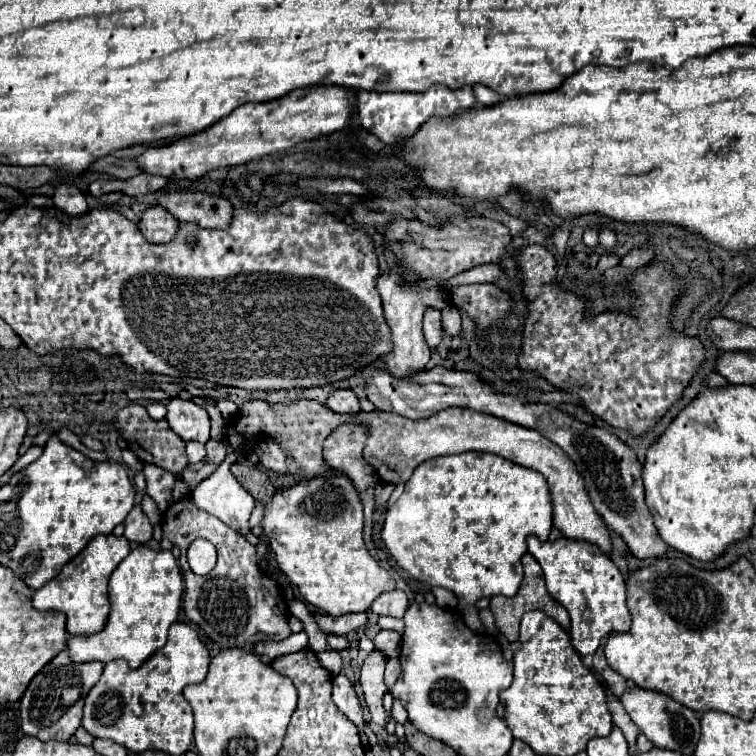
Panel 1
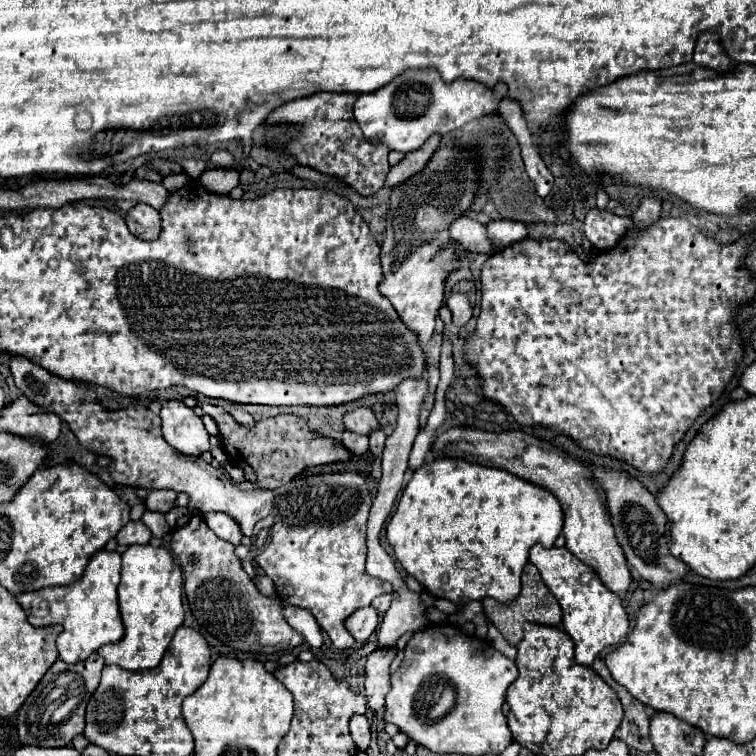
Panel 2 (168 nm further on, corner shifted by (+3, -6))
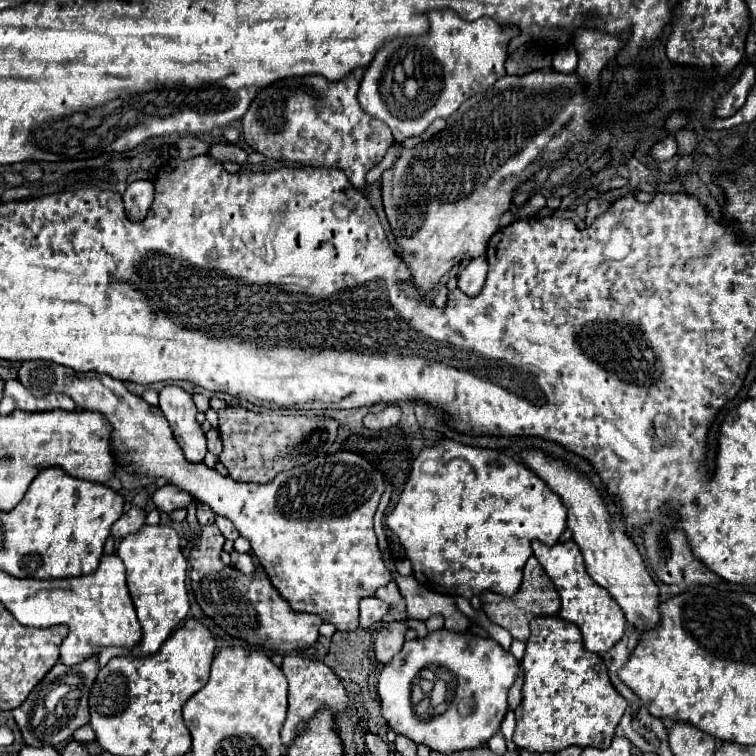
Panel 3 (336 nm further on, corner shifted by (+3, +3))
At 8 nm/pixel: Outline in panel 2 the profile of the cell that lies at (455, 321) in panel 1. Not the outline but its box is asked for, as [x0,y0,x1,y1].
[447,294,473,326]

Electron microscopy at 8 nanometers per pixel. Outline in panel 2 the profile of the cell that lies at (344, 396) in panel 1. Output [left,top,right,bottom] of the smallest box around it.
[345,408,381,434]

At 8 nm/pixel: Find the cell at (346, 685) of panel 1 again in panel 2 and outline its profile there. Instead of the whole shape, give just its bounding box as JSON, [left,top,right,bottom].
[349,716,371,752]

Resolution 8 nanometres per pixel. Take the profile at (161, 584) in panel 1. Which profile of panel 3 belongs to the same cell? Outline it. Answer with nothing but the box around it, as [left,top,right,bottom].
[99,525,189,667]

